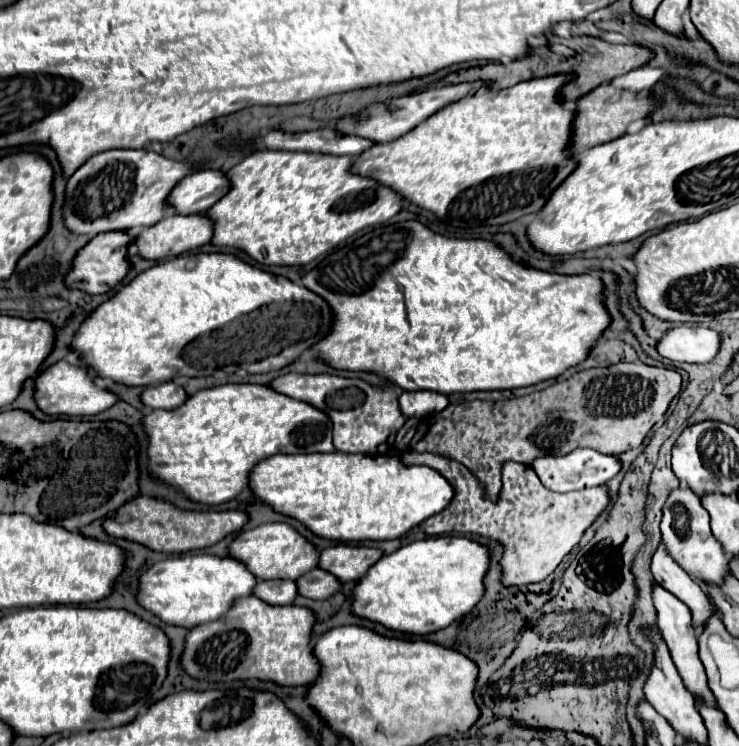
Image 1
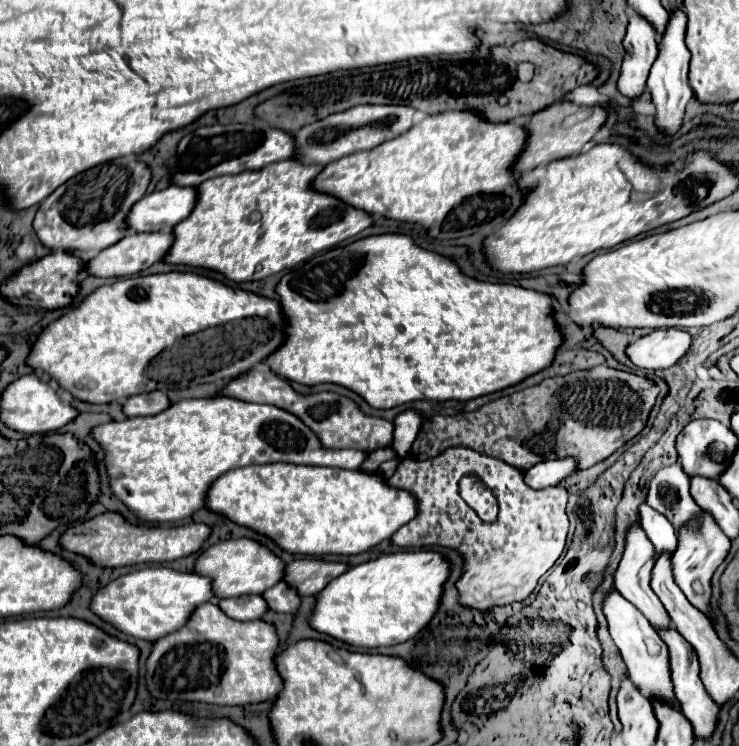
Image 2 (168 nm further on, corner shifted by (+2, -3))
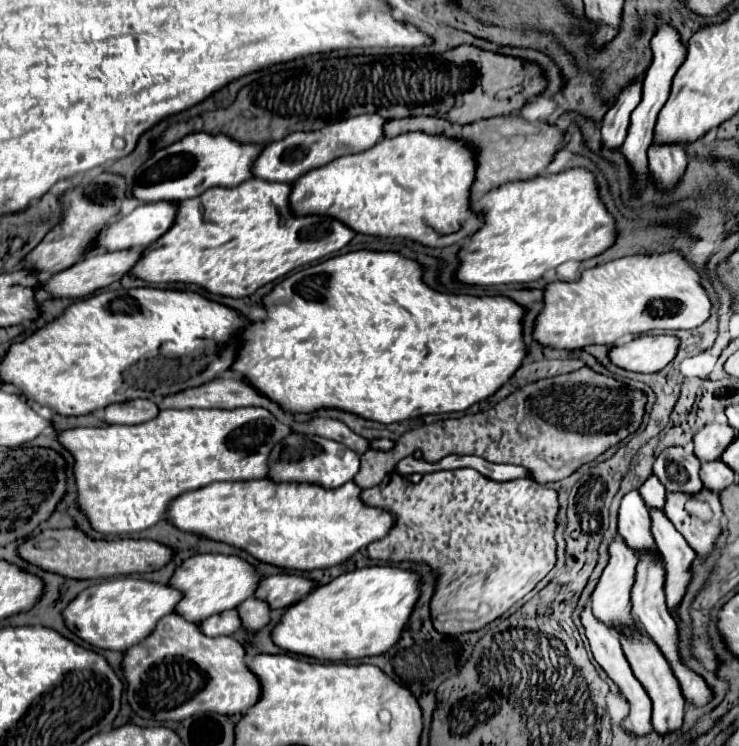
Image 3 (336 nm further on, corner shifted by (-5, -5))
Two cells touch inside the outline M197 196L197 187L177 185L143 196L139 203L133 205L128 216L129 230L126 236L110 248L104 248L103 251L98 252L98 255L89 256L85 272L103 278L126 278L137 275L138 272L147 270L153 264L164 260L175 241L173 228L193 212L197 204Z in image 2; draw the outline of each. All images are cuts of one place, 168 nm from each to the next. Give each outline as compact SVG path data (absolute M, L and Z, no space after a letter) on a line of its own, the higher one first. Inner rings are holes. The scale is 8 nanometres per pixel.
M177 185L146 194L133 205L128 216L129 230L171 232L179 221L185 220L193 212L197 196L197 187Z
M128 230L122 240L104 248L98 255L89 256L86 261L85 272L103 278L120 277L126 278L137 275L138 272L147 270L157 262L165 259L175 241L174 232L137 232Z

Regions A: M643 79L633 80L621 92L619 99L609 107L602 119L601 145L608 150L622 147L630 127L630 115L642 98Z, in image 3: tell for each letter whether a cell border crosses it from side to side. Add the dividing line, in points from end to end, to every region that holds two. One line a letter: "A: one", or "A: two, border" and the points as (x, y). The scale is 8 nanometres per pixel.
A: one

